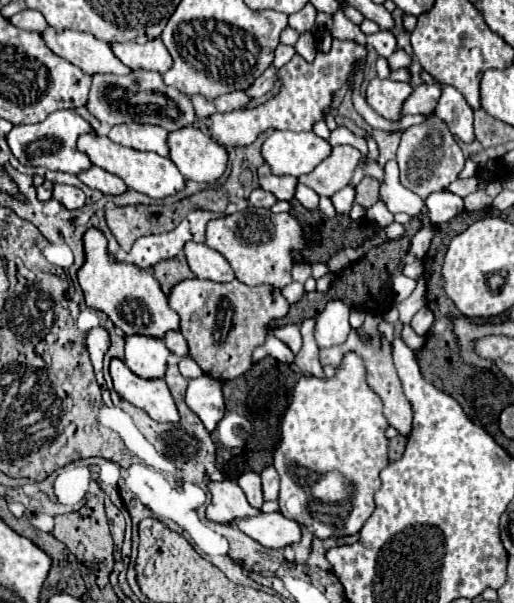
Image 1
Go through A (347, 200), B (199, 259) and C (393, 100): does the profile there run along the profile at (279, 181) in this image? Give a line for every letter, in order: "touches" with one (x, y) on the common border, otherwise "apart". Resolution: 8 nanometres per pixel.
A: apart
B: apart
C: apart

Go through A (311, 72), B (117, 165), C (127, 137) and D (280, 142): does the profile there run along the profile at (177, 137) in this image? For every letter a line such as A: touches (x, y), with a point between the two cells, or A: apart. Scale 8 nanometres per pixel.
A: touches (217, 142)
B: touches (177, 167)
C: touches (167, 144)
D: apart

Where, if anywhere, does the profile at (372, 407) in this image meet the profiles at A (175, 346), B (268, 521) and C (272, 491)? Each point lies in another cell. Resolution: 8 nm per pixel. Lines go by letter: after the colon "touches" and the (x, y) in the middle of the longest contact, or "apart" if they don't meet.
A: apart
B: touches (291, 518)
C: touches (279, 480)

